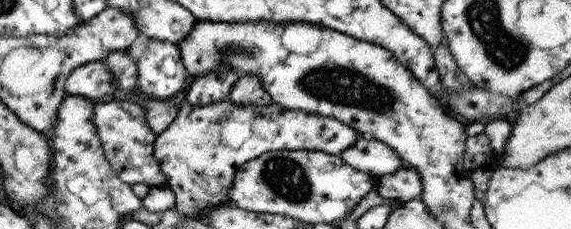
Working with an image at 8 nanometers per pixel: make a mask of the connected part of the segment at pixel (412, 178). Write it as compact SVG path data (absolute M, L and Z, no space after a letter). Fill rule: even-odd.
M411 168L395 170L392 174L372 177L374 189L382 198L404 202L418 198L421 193L421 182L417 171Z

